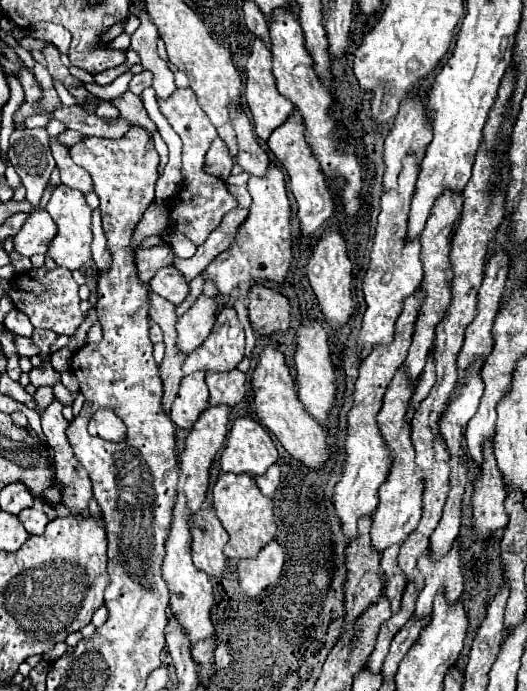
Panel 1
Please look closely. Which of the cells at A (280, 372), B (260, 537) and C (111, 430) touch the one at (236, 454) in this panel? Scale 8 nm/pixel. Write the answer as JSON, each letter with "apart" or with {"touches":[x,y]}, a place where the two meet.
{"A":{"touches":[267,430]},"B":{"touches":[239,472]},"C":"apart"}

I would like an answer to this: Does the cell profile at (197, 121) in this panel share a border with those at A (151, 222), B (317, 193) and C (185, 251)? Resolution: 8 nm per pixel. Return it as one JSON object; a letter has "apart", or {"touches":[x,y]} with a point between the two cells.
{"A":{"touches":[167,215]},"B":"apart","C":{"touches":[183,235]}}

